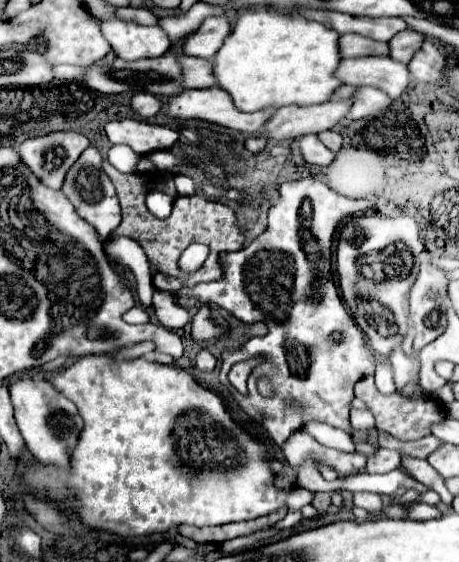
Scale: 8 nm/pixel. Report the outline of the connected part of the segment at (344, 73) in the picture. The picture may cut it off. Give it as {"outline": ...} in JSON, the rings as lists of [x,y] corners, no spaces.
{"outline":[[[388,55],[342,59],[334,75],[344,85],[354,85],[354,87],[372,85],[384,91],[390,99],[398,99],[410,83],[410,73],[406,65],[390,59]]]}

